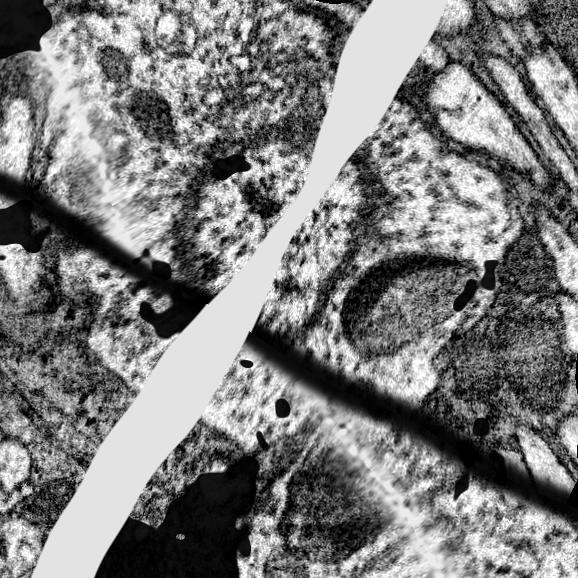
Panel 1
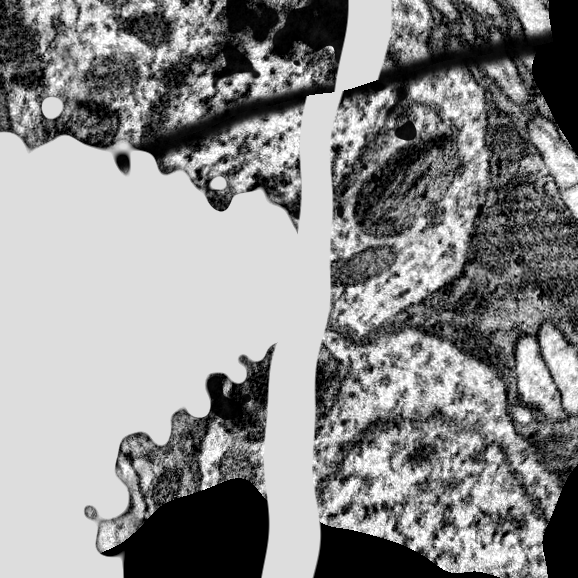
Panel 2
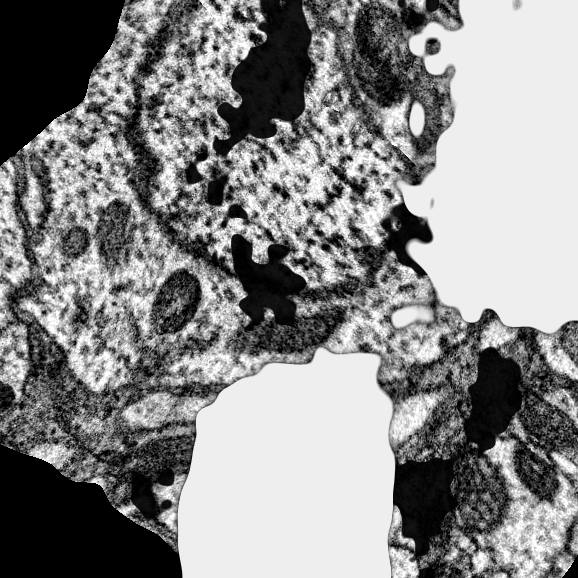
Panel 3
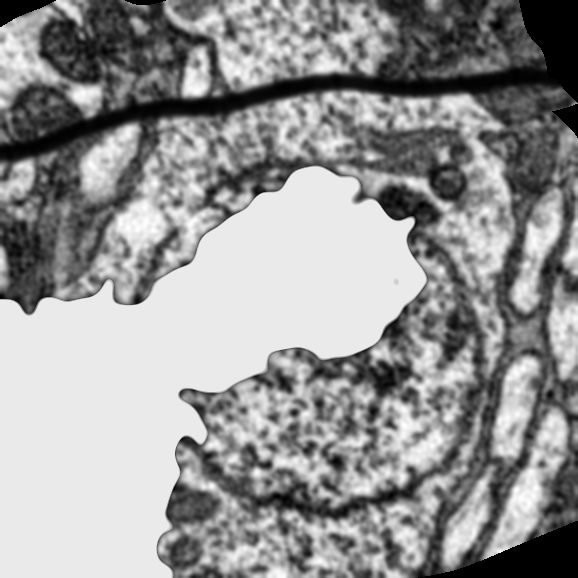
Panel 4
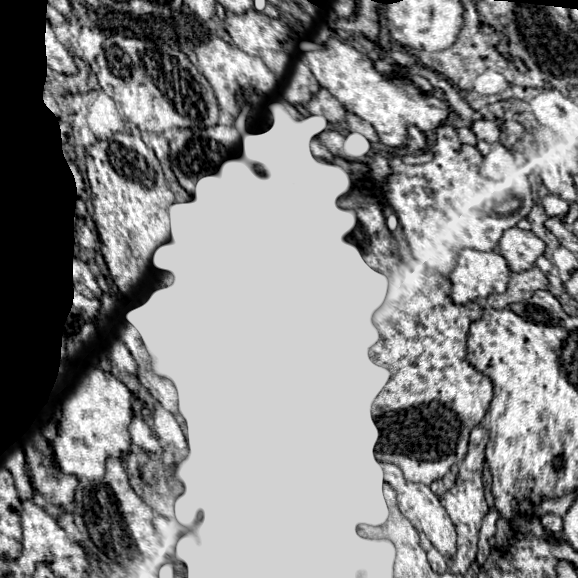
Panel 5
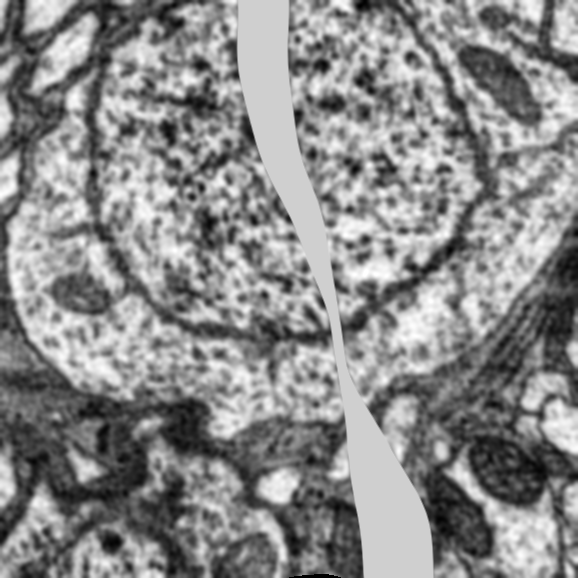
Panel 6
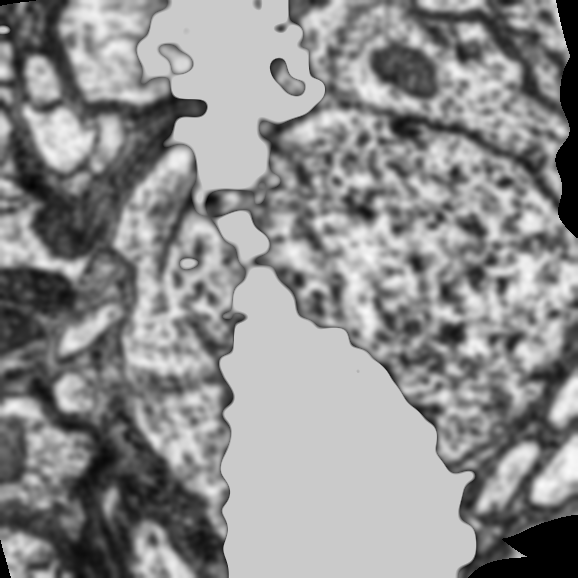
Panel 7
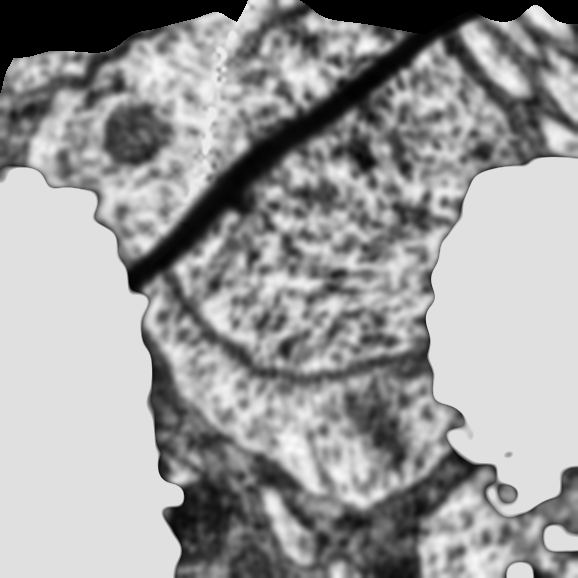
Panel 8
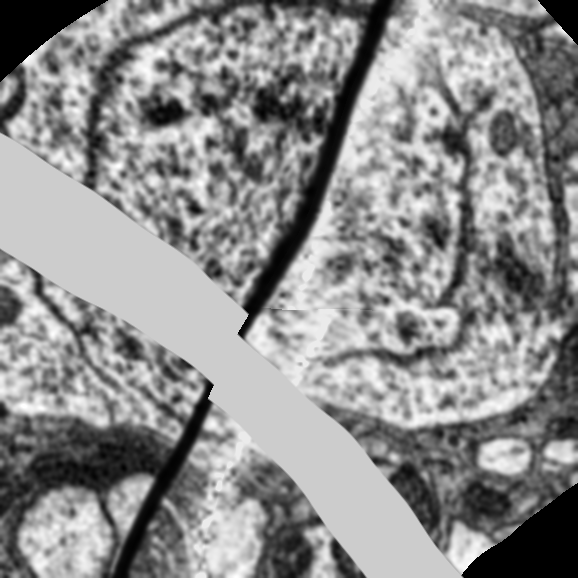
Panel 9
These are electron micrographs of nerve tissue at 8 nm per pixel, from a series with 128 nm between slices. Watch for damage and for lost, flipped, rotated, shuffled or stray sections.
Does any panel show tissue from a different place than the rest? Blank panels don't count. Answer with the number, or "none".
5

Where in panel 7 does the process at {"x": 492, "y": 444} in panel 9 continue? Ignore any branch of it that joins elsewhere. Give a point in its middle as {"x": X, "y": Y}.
{"x": 81, "y": 333}

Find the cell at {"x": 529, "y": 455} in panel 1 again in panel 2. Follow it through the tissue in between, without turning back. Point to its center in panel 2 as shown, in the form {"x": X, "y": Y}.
{"x": 558, "y": 355}

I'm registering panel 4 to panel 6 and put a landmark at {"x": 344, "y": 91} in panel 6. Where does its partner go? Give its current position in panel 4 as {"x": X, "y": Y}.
{"x": 291, "y": 416}

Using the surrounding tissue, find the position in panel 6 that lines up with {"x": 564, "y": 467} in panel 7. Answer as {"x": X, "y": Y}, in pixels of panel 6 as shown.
{"x": 33, "y": 23}

